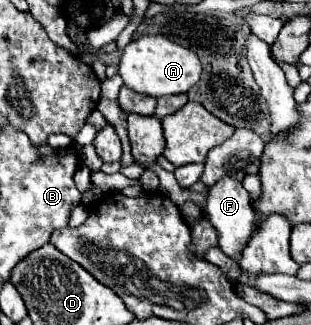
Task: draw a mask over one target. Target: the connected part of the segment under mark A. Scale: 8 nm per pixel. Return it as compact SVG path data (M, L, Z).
M141 36L125 46L119 60L119 76L129 90L161 98L169 94L189 92L189 88L195 86L201 76L201 62L195 52L171 42L165 36Z

